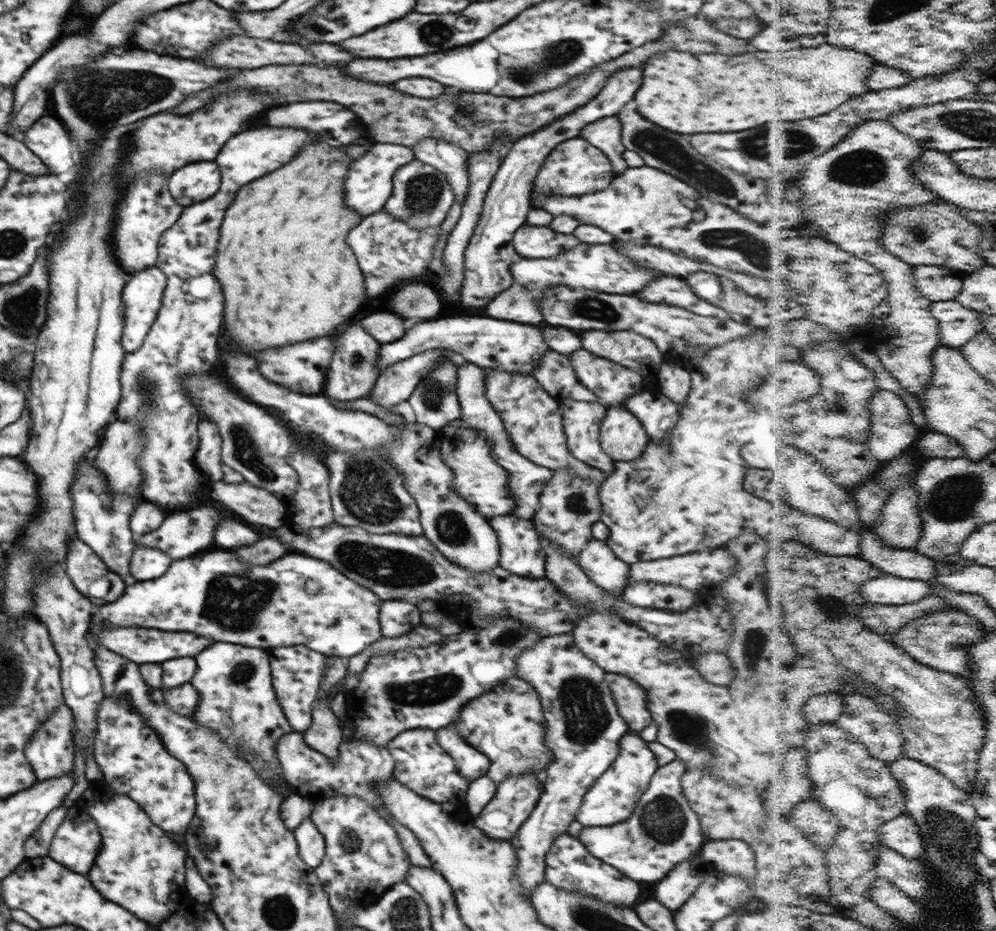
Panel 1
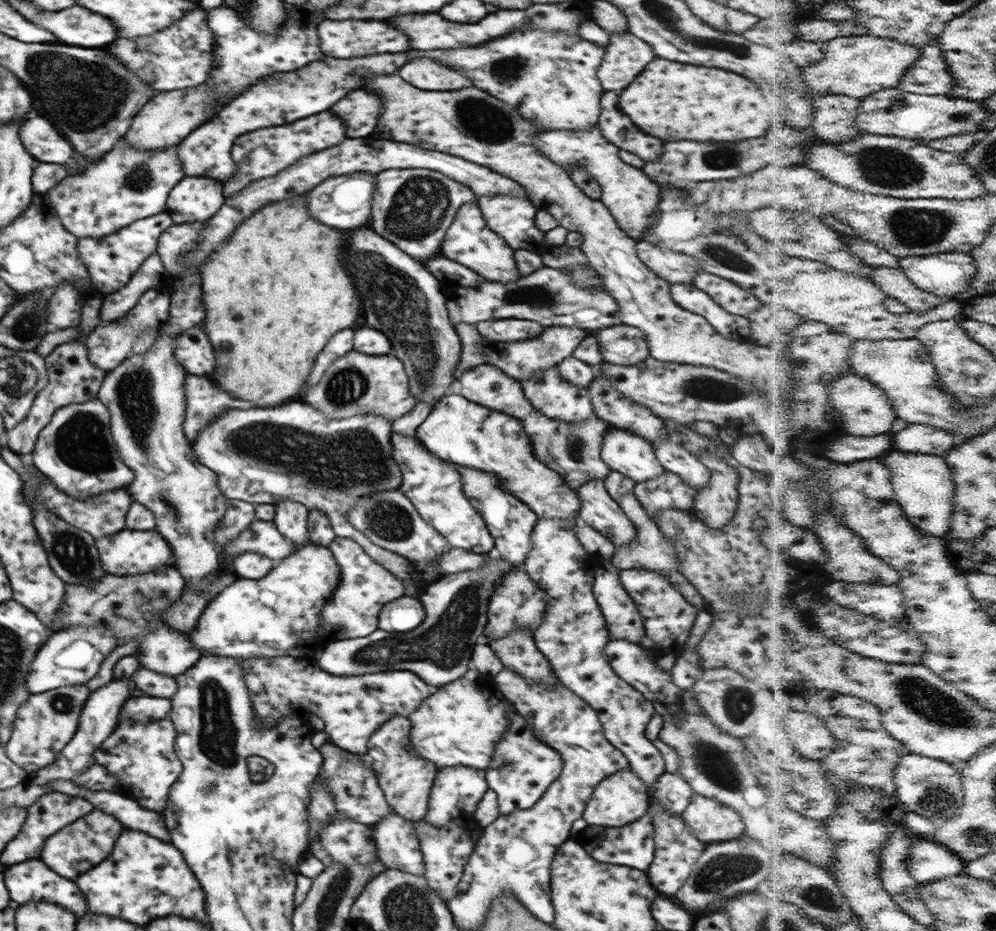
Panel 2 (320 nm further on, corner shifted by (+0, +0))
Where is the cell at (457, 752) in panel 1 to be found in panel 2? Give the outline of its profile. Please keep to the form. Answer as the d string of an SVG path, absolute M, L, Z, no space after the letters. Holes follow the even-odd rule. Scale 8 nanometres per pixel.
M466 766L440 768L430 789L430 802L428 802L426 814L421 819L433 824L436 828L467 826L467 820L474 816L478 803L482 801L488 789L485 769Z

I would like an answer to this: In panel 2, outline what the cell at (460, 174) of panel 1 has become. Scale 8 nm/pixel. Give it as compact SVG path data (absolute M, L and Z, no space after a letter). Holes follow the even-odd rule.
M476 202L463 204L448 227L441 252L450 260L459 262L464 266L478 272L480 276L488 280L498 280L498 282L516 282L522 274L517 267L514 256L515 250L487 225Z

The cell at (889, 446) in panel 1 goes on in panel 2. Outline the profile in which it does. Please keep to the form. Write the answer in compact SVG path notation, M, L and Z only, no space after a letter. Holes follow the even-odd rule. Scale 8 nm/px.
M858 373L840 376L829 389L834 406L843 414L847 422L846 429L852 435L878 436L890 432L894 422L900 418L886 389Z

